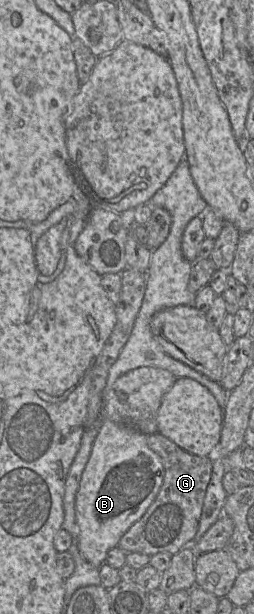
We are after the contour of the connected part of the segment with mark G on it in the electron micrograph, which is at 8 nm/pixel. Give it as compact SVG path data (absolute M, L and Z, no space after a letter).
M160 433L147 436L147 444L159 455L164 466L162 486L144 515L121 537L117 546L126 553L149 556L168 552L172 556L195 542L213 462L209 456L191 454Z

